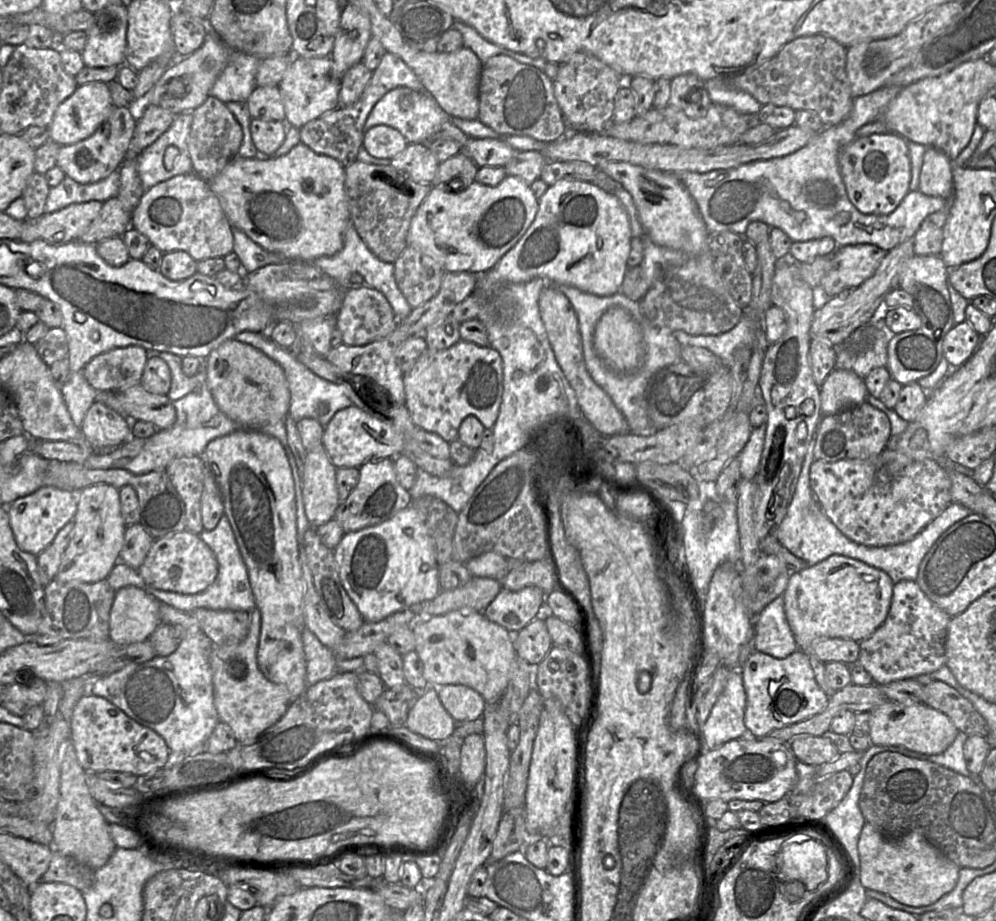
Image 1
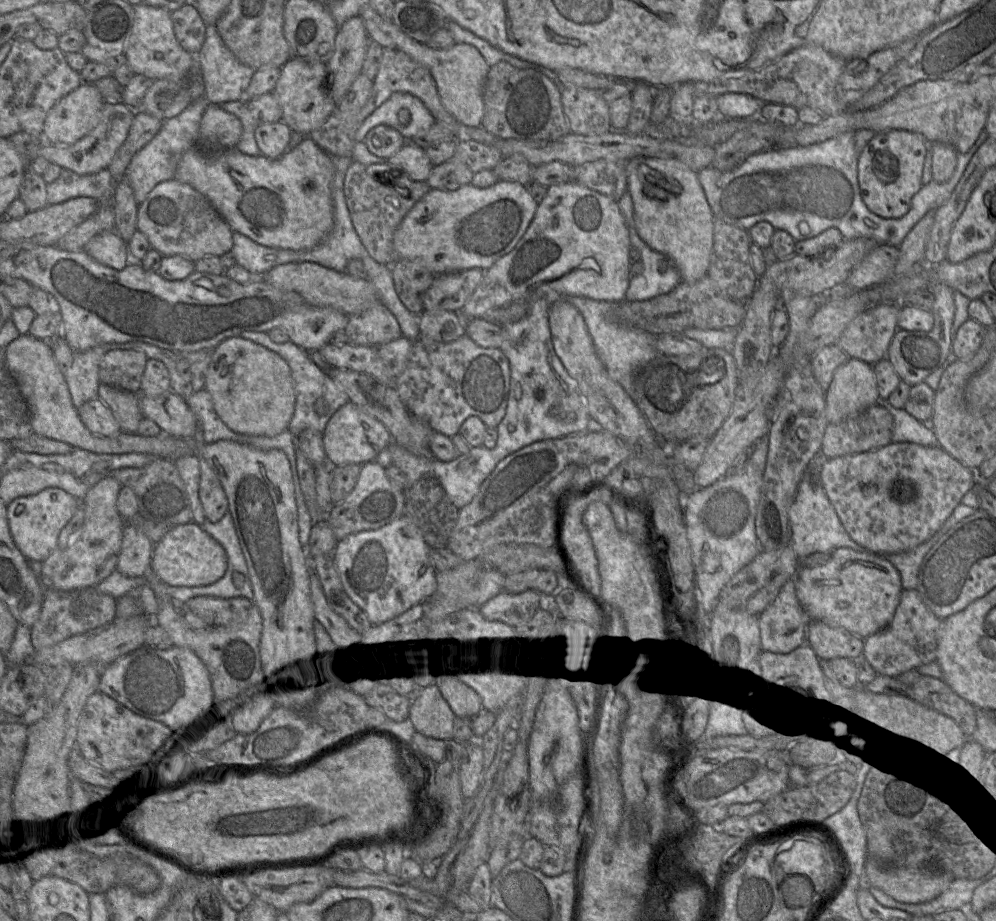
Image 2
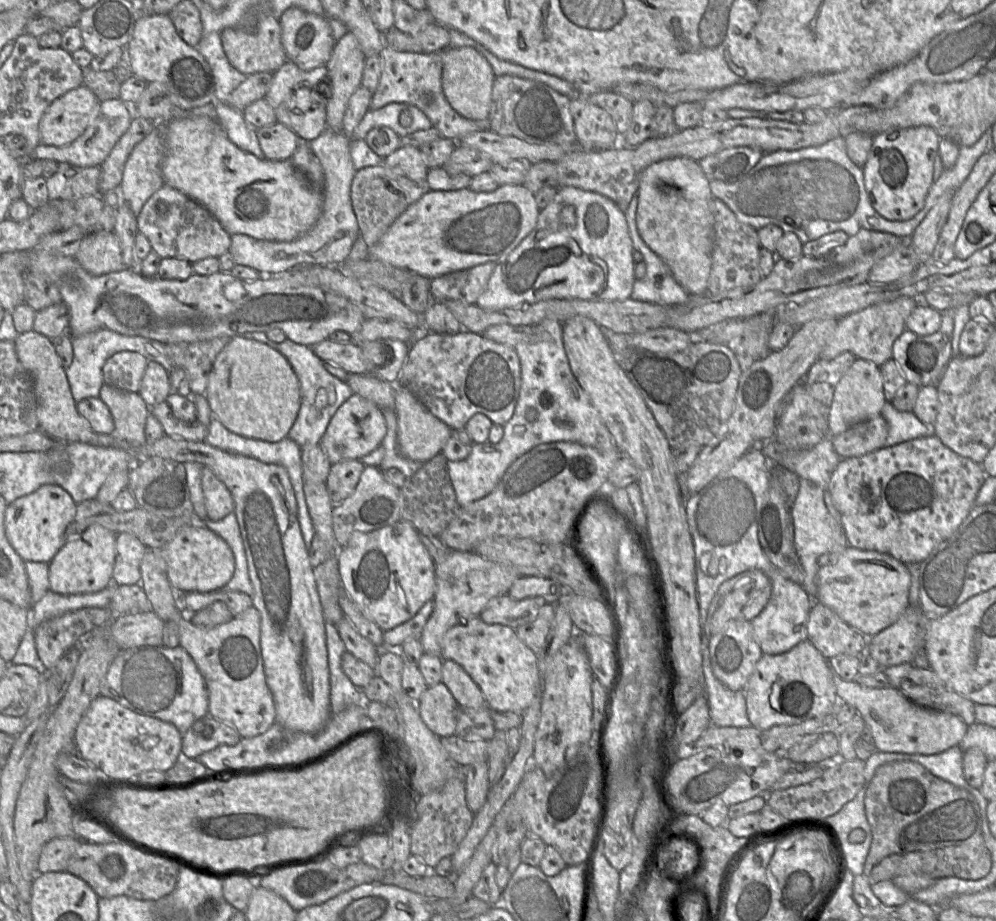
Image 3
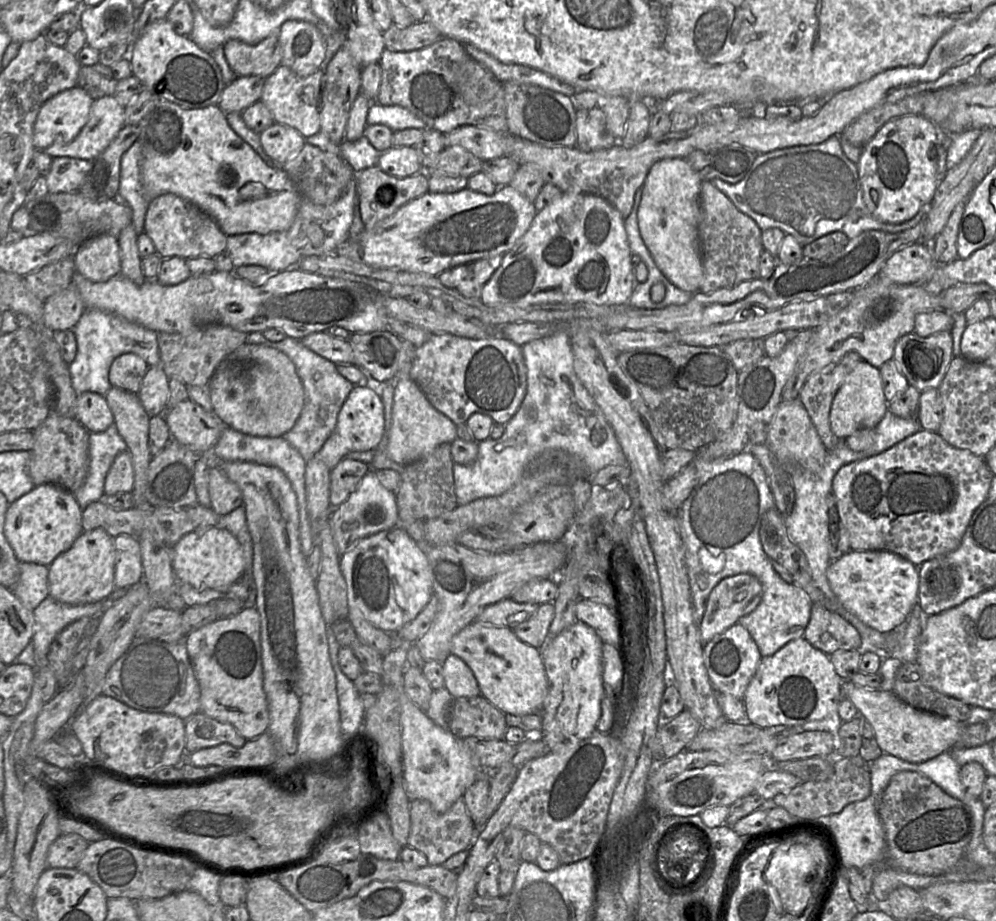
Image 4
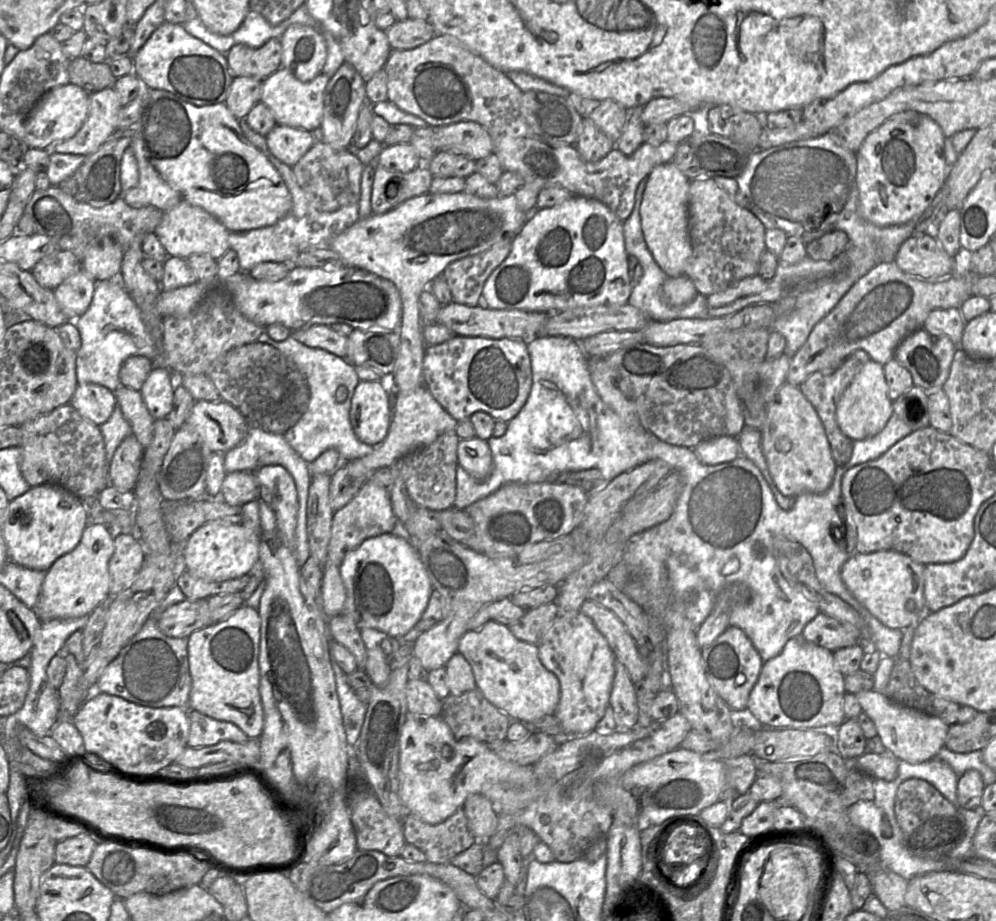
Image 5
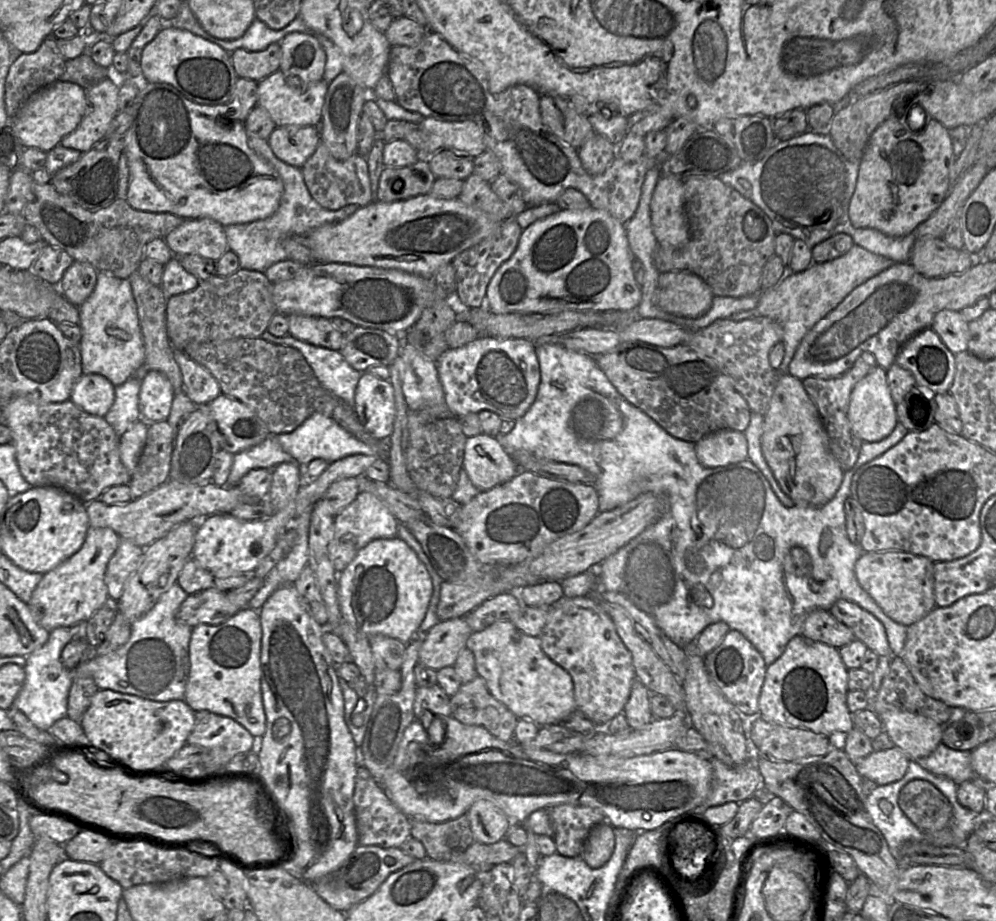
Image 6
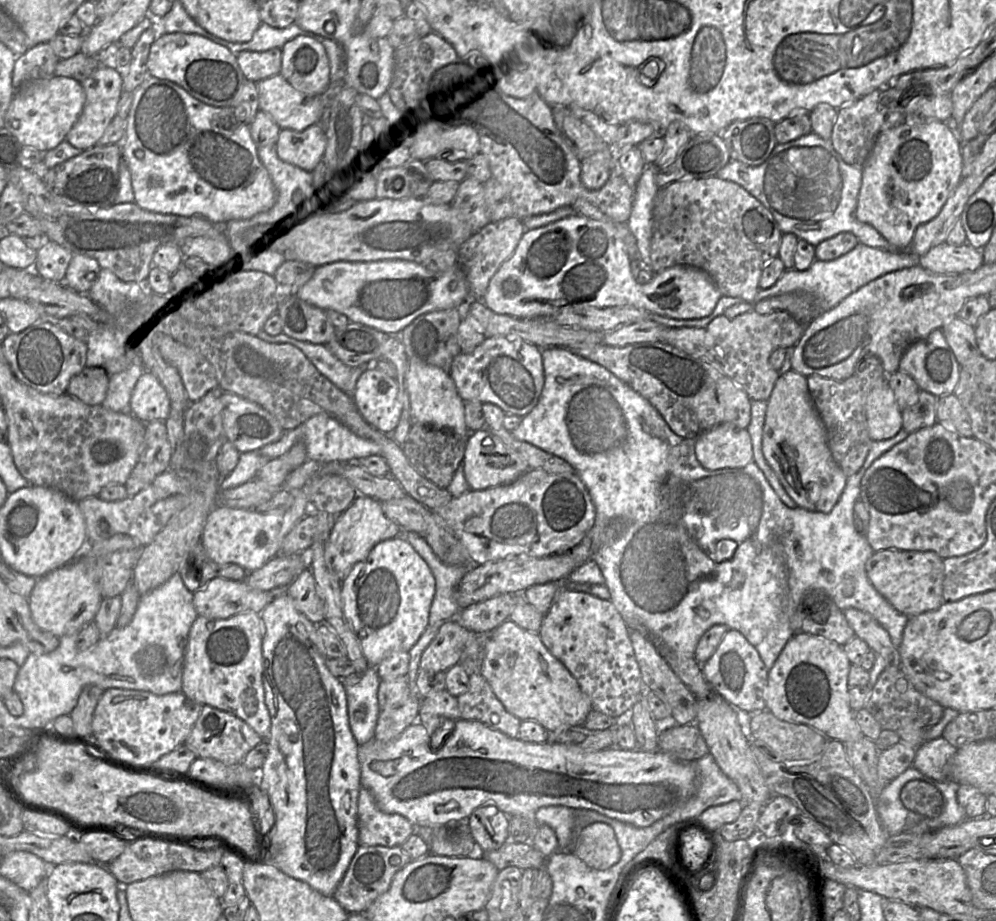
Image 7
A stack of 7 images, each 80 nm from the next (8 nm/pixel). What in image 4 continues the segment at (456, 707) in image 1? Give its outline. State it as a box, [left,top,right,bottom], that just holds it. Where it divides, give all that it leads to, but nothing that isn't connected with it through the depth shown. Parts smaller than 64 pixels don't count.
[442,654,481,699]

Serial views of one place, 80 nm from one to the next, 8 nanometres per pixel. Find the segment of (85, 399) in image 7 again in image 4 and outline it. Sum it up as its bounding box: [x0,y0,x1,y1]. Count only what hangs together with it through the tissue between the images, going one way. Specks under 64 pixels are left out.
[75,392,114,432]

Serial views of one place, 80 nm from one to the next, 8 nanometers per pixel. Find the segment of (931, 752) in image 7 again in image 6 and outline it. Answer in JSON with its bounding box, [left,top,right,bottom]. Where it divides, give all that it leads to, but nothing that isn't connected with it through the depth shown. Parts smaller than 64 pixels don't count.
[916,742,979,785]

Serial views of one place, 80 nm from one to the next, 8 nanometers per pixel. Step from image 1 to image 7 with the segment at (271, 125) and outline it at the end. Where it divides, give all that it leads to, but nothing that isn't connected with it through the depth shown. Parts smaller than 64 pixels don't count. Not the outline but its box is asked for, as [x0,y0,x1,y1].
[275,123,326,172]

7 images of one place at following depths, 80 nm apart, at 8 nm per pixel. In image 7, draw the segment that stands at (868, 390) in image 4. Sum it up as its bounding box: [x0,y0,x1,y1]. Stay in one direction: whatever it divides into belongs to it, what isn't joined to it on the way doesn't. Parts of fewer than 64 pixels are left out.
[865,380,902,441]

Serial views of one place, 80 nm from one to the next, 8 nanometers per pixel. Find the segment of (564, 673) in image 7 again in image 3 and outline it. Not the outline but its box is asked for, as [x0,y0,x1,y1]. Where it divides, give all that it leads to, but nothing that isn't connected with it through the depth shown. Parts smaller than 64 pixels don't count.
[443,616,540,712]

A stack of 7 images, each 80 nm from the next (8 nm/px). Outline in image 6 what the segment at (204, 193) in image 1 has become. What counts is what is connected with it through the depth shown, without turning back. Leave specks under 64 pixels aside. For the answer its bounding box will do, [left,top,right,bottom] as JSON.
[164,218,228,262]

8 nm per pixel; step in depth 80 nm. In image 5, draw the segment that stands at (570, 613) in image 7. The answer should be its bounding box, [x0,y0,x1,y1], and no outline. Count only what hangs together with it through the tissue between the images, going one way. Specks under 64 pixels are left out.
[538,610,616,736]

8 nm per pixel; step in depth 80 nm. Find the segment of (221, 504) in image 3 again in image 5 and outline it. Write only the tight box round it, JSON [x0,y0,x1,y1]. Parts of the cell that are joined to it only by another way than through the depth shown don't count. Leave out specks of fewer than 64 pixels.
[219,471,258,506]

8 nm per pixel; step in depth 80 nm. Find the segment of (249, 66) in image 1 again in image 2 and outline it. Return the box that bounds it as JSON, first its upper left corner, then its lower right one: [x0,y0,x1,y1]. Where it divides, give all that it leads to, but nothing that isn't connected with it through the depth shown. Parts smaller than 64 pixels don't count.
[197,25,255,105]

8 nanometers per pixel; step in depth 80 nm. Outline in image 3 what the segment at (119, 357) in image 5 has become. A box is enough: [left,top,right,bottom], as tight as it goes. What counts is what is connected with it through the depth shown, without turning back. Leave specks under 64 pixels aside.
[66,329,174,403]

